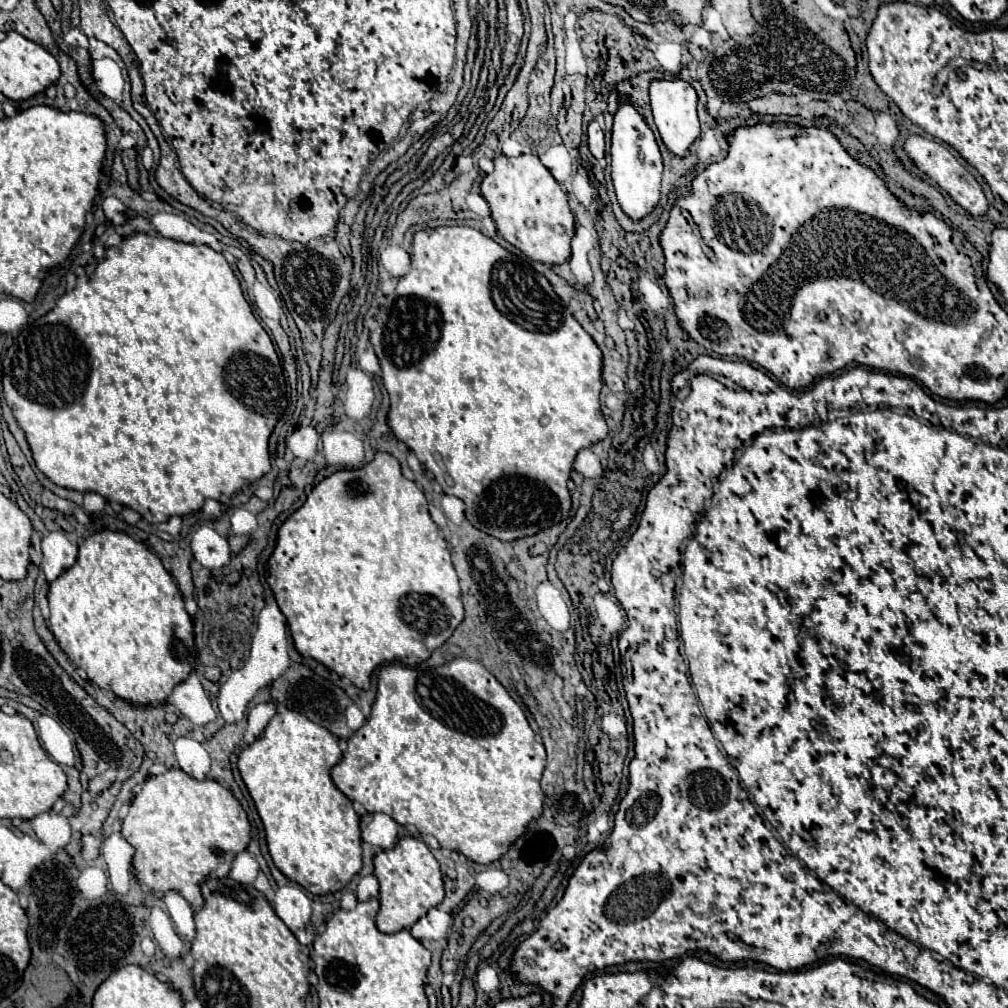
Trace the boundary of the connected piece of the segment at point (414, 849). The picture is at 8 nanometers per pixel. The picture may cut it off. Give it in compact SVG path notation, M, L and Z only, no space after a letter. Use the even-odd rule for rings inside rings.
M401 837L393 849L377 853L375 877L381 883L381 909L375 919L377 929L383 933L397 933L401 929L409 929L417 919L425 917L431 907L437 907L443 901L443 879L439 863L429 851L429 847L415 837Z

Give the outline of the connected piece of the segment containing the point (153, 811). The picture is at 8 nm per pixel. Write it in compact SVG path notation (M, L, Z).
M167 769L143 783L141 795L131 803L123 821L121 835L137 849L133 867L139 883L161 893L175 889L193 909L201 909L201 883L227 877L233 857L249 845L251 825L229 789L213 779L197 781L183 769Z

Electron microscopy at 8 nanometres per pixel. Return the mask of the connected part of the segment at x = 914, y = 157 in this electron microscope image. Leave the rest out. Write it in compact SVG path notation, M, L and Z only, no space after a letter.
M909 135L903 143L903 149L907 153L907 157L913 161L913 165L925 173L933 183L937 183L941 187L941 191L945 191L959 207L963 207L971 217L983 217L987 213L987 199L983 195L981 185L977 183L977 179L937 141L925 139L921 135Z

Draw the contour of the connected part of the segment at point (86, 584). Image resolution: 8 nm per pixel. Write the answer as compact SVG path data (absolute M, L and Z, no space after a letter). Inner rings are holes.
M99 531L99 533L93 533L89 537L83 539L83 543L79 545L79 557L77 557L77 563L73 567L69 567L69 571L61 573L53 583L49 583L49 609L51 609L51 615L49 615L49 629L53 633L53 637L57 639L59 647L69 655L69 659L81 667L87 677L97 683L101 689L109 689L113 691L117 697L125 699L125 701L131 701L131 703L137 703L137 705L147 705L151 701L157 701L157 703L163 703L167 699L167 695L173 691L175 685L179 685L181 681L185 681L189 677L189 673L193 671L195 667L195 659L197 659L197 647L195 647L195 639L193 639L193 621L191 617L187 615L185 611L185 603L183 603L183 597L179 595L179 589L173 581L173 577L169 575L169 571L163 567L161 559L141 541L135 541L133 537L121 533L121 531Z

